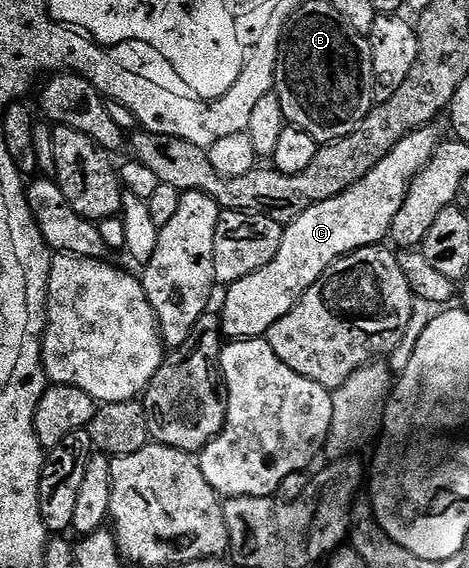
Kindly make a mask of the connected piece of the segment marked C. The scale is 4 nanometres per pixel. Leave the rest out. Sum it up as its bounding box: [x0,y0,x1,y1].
[221,126,441,338]

